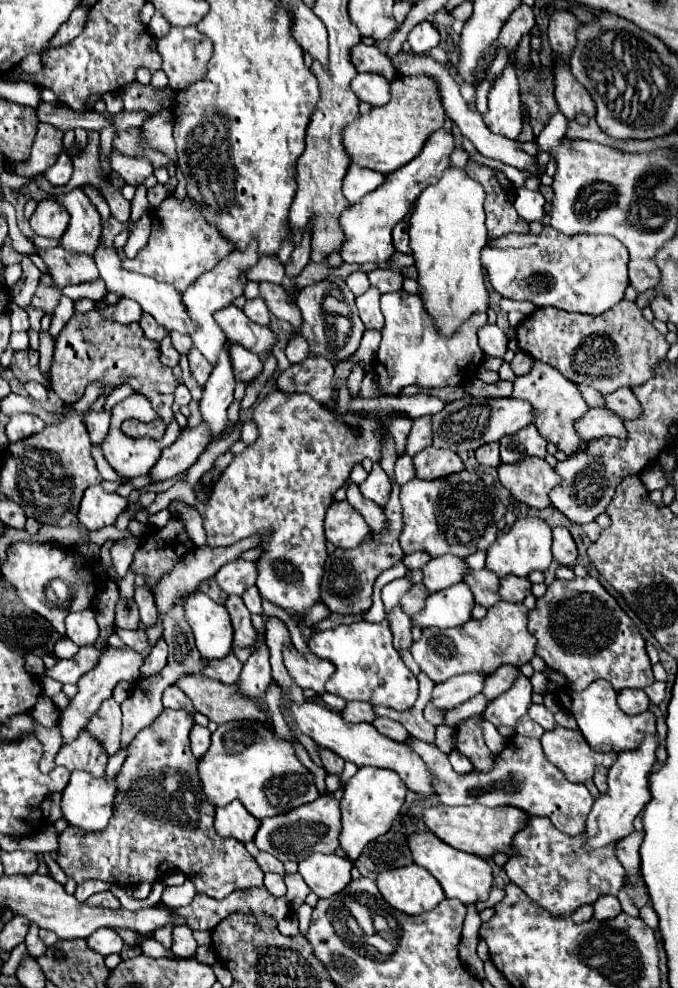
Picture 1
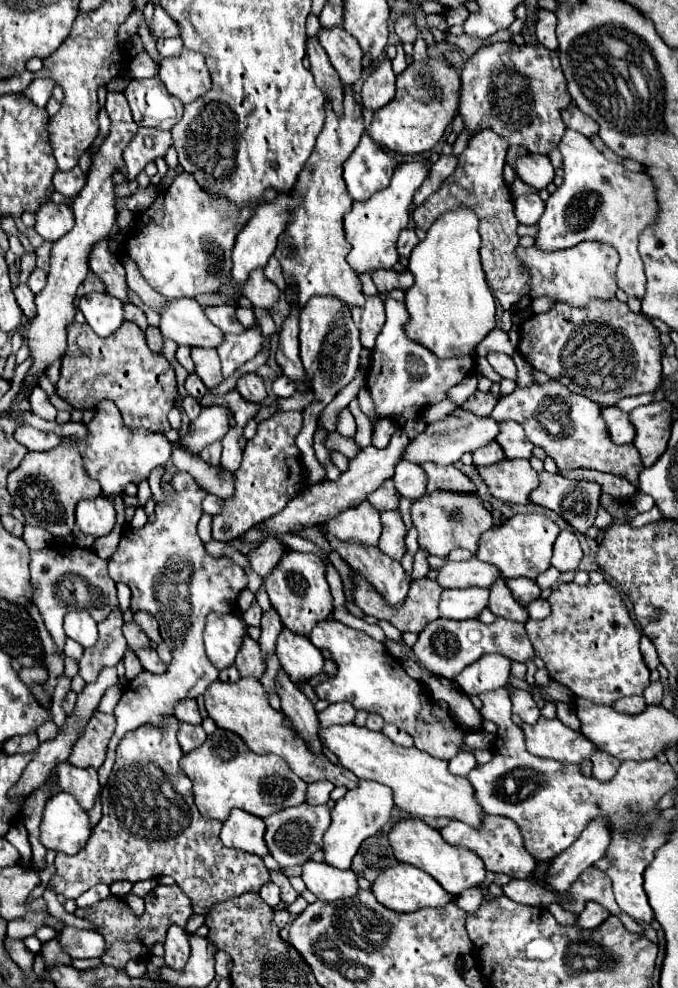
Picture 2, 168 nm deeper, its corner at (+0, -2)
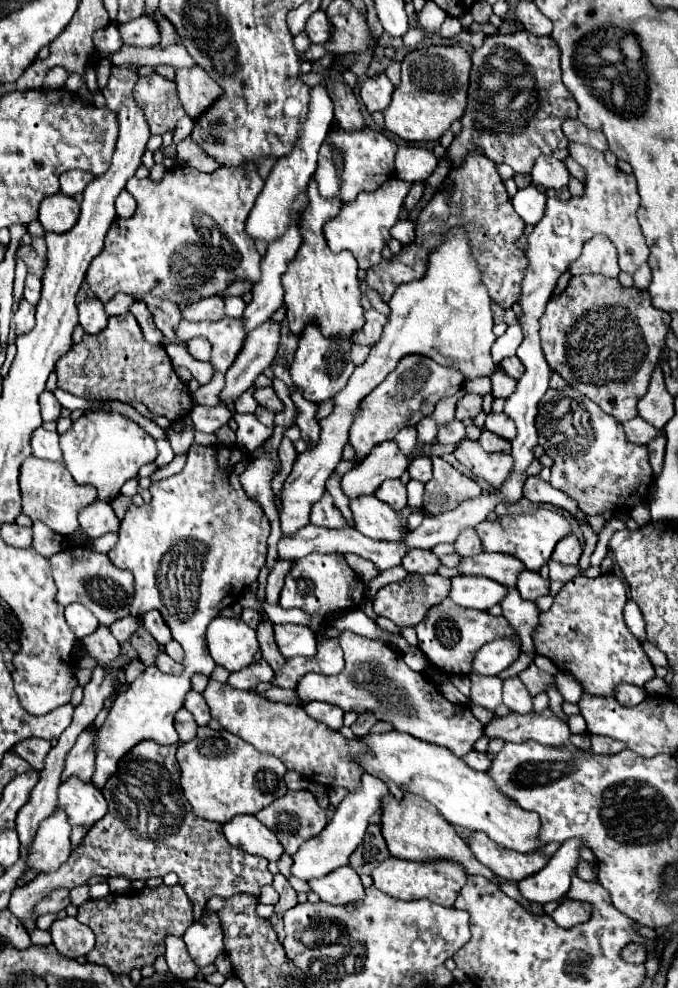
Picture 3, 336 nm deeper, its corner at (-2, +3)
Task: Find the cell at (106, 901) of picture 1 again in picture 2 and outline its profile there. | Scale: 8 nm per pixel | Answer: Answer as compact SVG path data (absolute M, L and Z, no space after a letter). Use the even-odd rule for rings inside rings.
M157 885L157 891L147 893L144 902L145 913L141 917L137 917L131 911L131 907L123 899L119 899L115 895L109 895L107 899L99 901L99 903L95 903L91 907L75 911L75 915L79 919L85 919L85 921L93 923L97 933L101 933L105 937L107 949L105 949L103 959L101 959L105 965L113 965L115 969L125 969L127 961L131 961L131 959L147 961L151 957L153 945L165 941L165 933L167 933L169 925L179 925L179 927L185 929L189 917L193 915L189 897L177 885L171 885L171 887Z

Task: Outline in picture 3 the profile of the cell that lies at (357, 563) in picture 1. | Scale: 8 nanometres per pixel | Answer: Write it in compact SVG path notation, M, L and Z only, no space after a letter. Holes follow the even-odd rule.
M421 574L415 576L413 582L395 582L395 584L387 584L377 592L377 598L373 602L373 610L379 616L385 616L389 620L393 620L399 628L405 626L417 626L425 614L429 612L429 608L433 608L435 604L441 604L447 594L449 594L449 578L437 576L437 574Z

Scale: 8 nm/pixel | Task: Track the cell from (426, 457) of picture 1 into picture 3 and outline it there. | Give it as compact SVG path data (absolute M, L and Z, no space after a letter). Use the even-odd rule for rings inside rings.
M439 456L431 458L433 478L425 484L425 510L429 514L441 514L457 508L471 496L479 496L481 488L471 478L457 472L449 462Z

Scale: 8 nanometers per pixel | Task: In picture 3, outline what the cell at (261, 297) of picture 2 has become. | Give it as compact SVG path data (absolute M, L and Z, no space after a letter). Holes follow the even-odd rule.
M255 164L239 168L237 172L231 172L229 168L217 168L213 174L197 170L167 172L161 182L149 178L139 180L135 176L129 178L125 190L137 200L137 210L131 218L115 220L109 228L103 252L95 256L89 266L89 288L103 302L109 302L117 292L123 292L129 296L153 294L181 306L185 300L197 302L219 294L235 280L251 280L257 284L261 280L261 256L245 234L245 222L263 184L265 182L259 178Z

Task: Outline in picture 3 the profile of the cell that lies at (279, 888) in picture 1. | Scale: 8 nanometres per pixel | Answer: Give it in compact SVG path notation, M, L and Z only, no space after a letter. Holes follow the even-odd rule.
M263 886L261 888L261 894L259 894L261 904L277 904L277 900L279 900L279 894L273 886Z

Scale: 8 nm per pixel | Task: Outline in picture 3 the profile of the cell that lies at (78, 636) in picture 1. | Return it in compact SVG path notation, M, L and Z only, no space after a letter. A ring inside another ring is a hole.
M71 604L71 606L67 606L65 608L65 620L67 620L71 632L79 640L83 640L85 636L93 634L97 630L97 626L99 626L97 618L83 604Z

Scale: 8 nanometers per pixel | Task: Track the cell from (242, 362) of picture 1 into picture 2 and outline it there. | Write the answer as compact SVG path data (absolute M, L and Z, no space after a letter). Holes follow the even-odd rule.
M247 373L237 381L237 391L243 395L243 399L253 401L253 403L261 403L267 397L265 385L261 381L259 375L255 373Z

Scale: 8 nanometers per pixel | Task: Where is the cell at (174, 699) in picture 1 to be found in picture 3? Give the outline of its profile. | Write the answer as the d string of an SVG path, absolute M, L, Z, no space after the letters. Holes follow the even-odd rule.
M189 692L189 696L185 698L185 708L193 714L193 718L199 726L205 726L211 720L209 706L207 706L205 698L199 692Z

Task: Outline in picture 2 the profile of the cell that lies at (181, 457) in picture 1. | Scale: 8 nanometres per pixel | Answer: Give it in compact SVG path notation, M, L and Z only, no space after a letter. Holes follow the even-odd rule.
M211 405L203 407L197 421L193 421L191 431L181 441L189 451L199 453L205 445L213 441L221 441L229 431L229 407L227 405Z

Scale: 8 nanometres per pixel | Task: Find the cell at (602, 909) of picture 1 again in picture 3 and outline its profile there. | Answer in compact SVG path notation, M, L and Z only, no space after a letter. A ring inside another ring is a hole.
M565 898L559 908L551 914L551 918L561 926L561 928L573 928L577 924L583 924L591 918L593 906L587 902L577 902L577 900L569 900Z

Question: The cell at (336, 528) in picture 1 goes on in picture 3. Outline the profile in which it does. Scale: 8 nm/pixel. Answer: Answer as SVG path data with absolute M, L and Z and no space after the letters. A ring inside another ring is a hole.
M357 496L351 500L355 528L373 540L401 540L401 528L407 520L397 520L397 512L375 496Z

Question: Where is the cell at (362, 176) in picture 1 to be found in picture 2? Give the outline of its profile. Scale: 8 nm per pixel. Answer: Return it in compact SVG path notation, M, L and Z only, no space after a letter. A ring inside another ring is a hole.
M363 133L361 143L343 165L343 179L351 197L355 201L365 201L375 191L387 187L397 165L399 161L393 155Z

